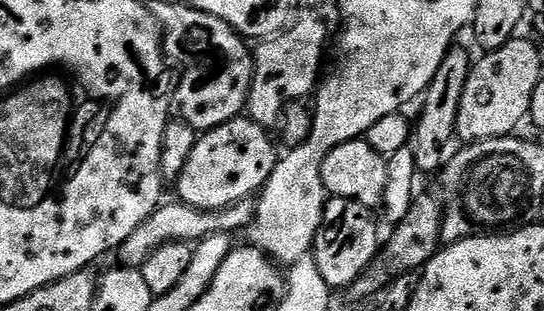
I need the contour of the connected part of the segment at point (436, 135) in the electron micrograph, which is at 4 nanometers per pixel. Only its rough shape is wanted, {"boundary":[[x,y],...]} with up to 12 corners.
{"boundary":[[472,59],[440,62],[412,128],[419,173],[445,165]]}

